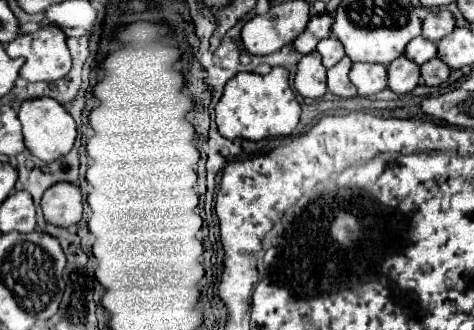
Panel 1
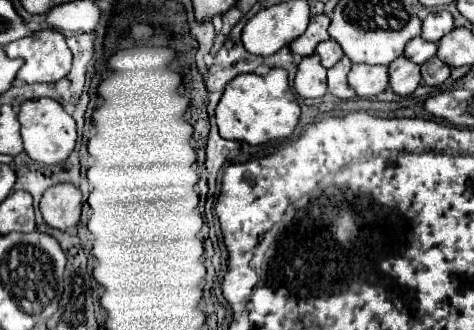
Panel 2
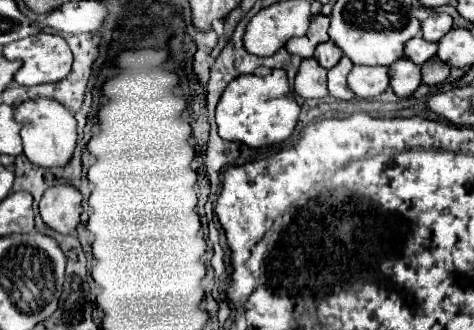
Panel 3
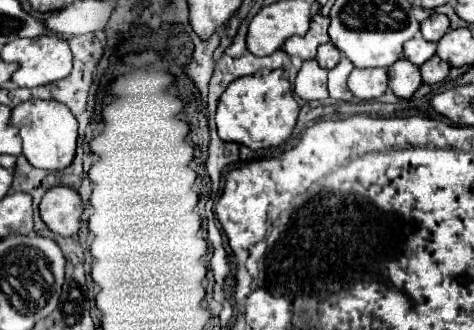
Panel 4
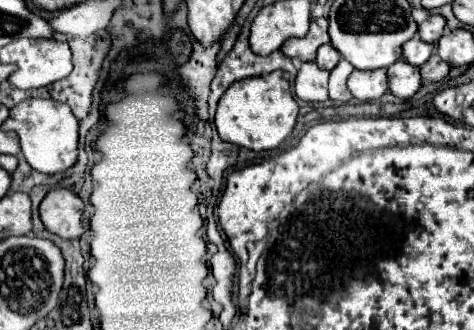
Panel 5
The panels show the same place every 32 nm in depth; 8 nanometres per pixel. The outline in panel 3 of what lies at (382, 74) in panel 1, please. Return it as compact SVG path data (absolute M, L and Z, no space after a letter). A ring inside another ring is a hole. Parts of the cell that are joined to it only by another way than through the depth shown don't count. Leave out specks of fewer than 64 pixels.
M354 66L348 74L348 86L358 98L376 98L388 88L388 72L384 66Z

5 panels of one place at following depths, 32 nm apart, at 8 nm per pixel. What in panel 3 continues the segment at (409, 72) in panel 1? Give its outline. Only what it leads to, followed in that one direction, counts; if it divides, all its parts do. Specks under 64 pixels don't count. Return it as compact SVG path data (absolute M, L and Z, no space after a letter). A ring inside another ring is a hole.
M398 58L392 66L388 66L388 76L394 94L400 98L408 98L422 82L420 66L412 64L408 58Z

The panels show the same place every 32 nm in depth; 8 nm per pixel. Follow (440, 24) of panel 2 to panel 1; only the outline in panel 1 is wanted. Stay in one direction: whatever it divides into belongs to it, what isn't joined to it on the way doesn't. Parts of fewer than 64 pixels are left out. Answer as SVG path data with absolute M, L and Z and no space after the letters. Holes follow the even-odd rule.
M448 10L430 12L428 18L422 24L422 36L428 38L428 40L432 40L432 42L442 40L452 30L454 30L454 16Z

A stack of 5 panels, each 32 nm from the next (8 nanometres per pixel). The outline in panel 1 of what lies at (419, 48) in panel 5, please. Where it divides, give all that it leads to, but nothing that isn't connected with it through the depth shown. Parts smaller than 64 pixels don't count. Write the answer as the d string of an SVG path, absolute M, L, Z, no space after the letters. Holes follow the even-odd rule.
M418 36L416 40L410 40L408 46L406 46L406 58L410 58L412 62L416 62L418 66L422 66L424 62L436 58L438 50L436 50L436 44Z

